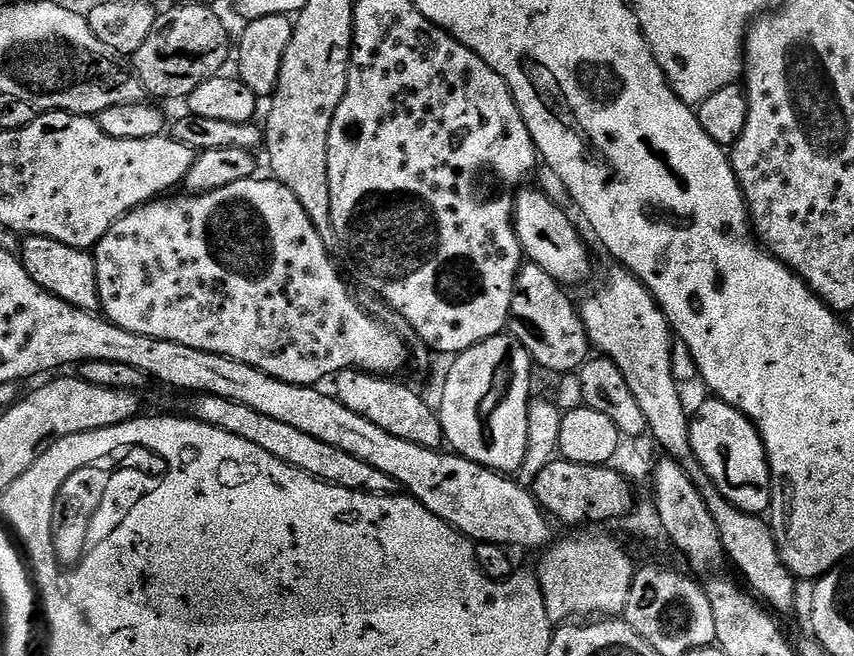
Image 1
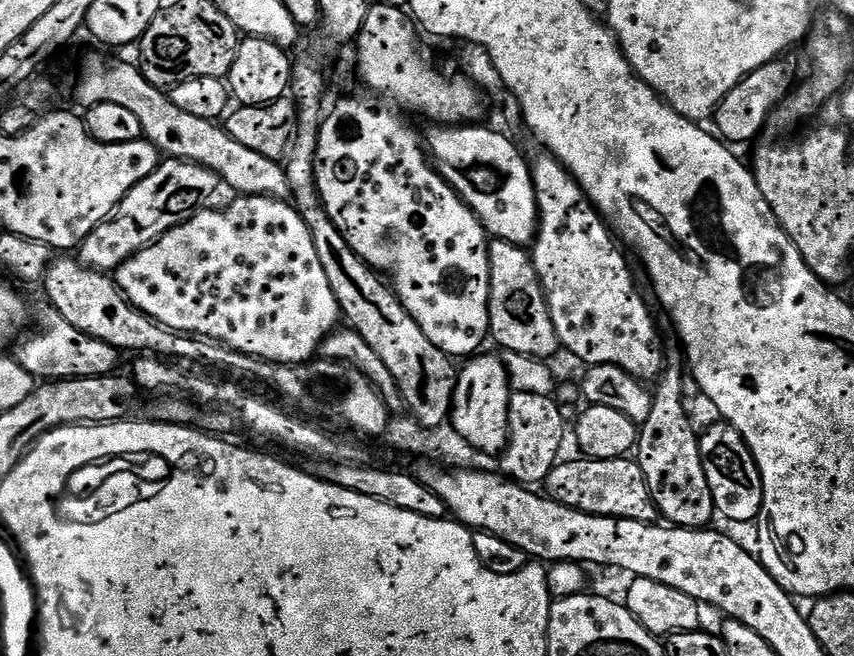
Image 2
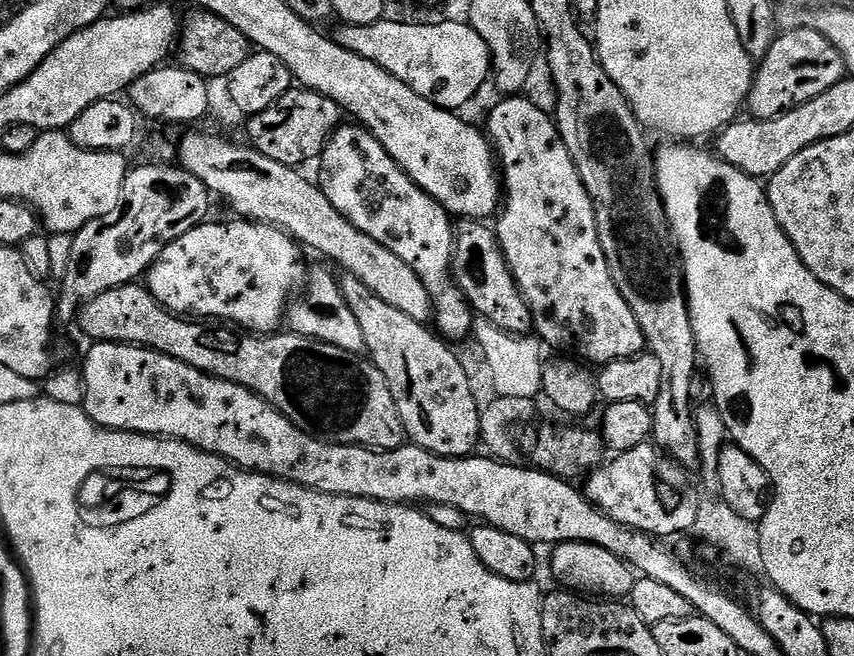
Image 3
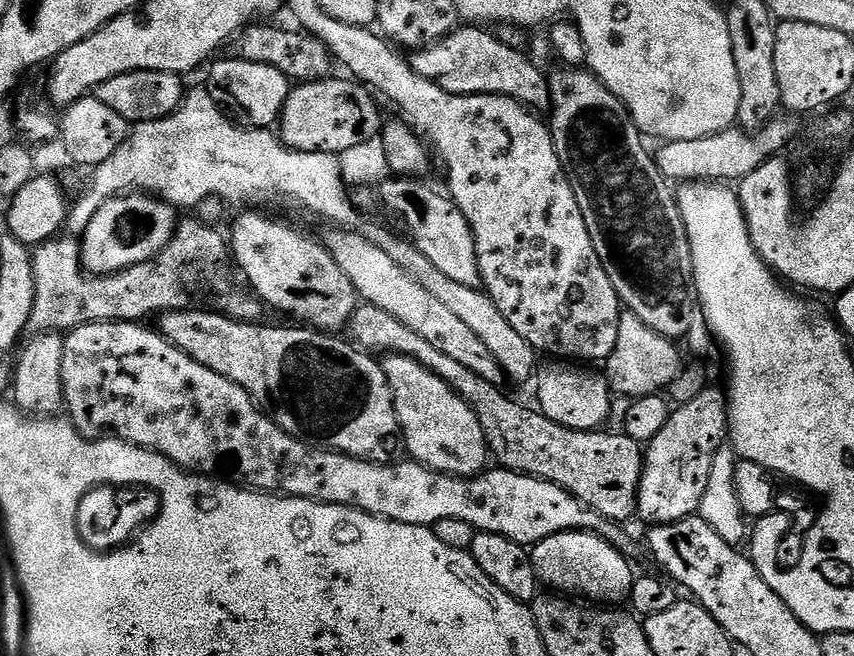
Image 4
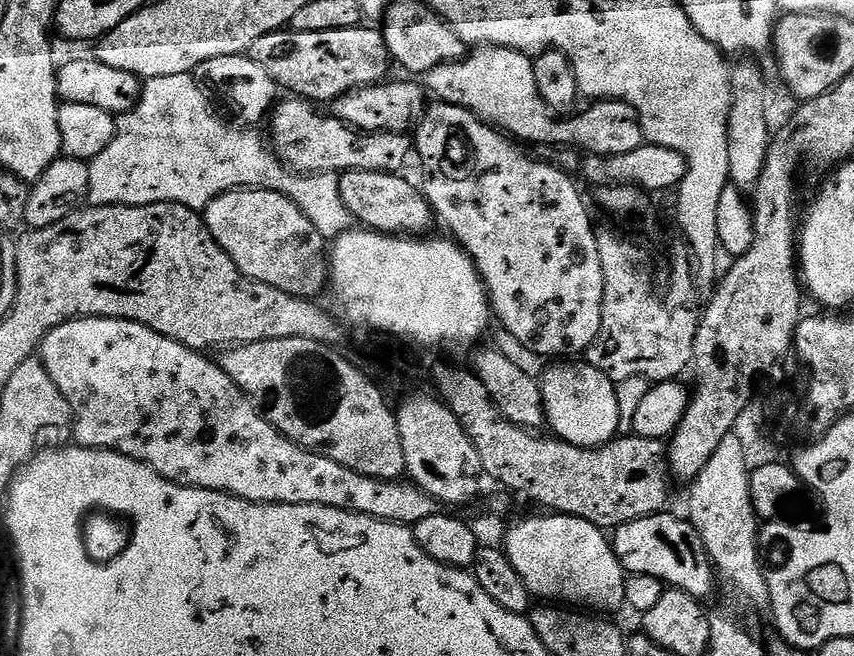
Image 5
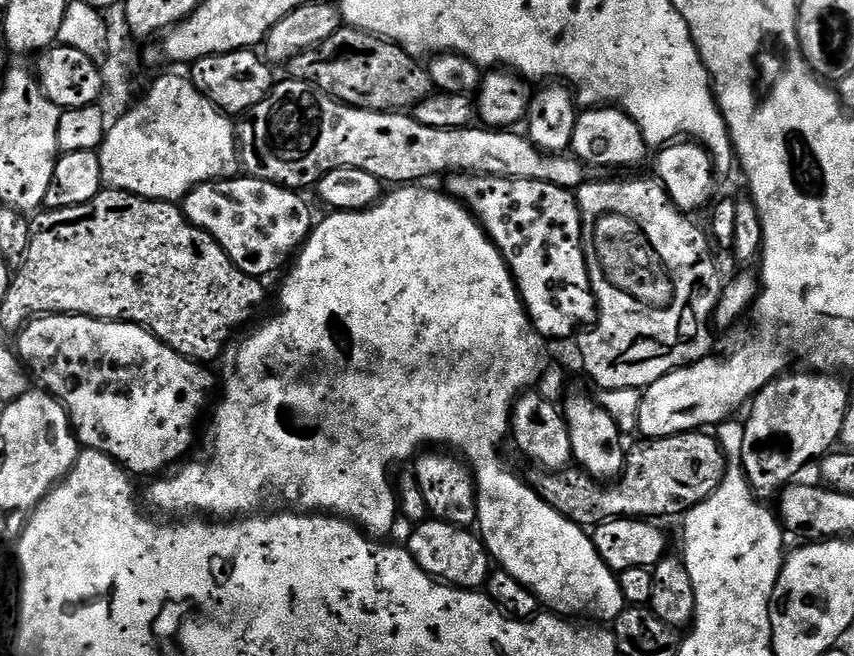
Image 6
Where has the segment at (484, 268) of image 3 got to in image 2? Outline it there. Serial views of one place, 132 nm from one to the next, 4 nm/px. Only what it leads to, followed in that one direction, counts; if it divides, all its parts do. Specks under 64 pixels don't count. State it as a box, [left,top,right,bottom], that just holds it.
[488,239,561,361]

